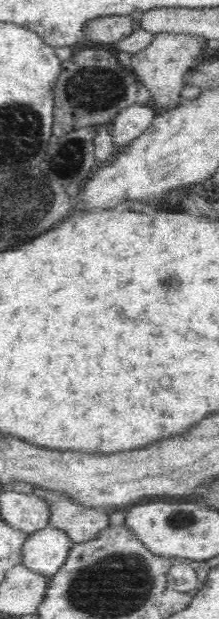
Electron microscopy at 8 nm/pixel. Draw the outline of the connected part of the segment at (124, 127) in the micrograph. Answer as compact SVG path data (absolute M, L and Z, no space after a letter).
M139 103L122 108L108 124L114 144L127 146L132 140L139 138L149 128L154 115L149 107Z

